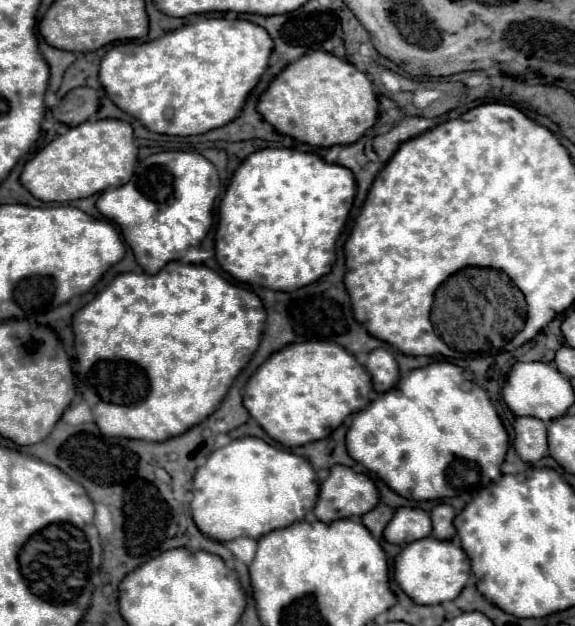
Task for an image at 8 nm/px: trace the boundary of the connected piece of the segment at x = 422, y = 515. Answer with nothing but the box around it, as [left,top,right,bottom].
[383,507,431,545]

